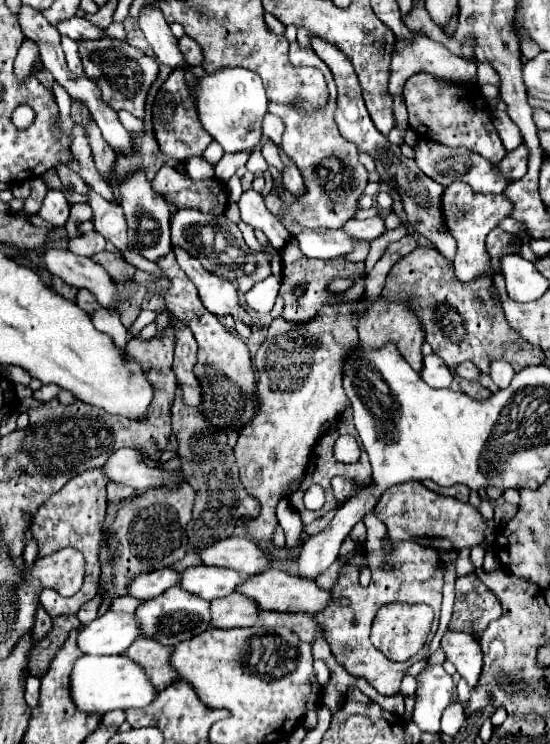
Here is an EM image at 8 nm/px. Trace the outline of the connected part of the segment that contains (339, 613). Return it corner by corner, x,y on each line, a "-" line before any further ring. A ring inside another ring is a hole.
368,513
362,519
366,523
366,543
364,543
364,559
366,565
372,571
372,581
368,587
362,589
358,581
358,571
352,567
344,573
344,577
338,581
338,585
332,589
332,601
326,609
322,609
318,615
314,615
316,623
322,629
322,637
328,641
336,661
352,675
352,677
364,677
380,695
394,695
398,693
398,681
402,679
402,673
406,667
410,667
414,661
420,661
428,655
430,642
438,627
440,617
440,603
442,603
442,573
444,565
438,559
438,551
424,549
412,541
400,541
394,543
390,555
384,549
384,539
388,537
384,523
374,515
-
342,599
348,599
350,605
340,605
-
404,601
404,603
428,603
434,609
434,627
427,637
424,649
421,649
410,661
396,663
386,659
372,643
370,643
370,625
382,605

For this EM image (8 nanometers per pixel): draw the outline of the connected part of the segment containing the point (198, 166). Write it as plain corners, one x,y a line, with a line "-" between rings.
188,157
186,163
186,173
192,177
192,179
208,179
208,177
214,177
214,167
204,161
202,157

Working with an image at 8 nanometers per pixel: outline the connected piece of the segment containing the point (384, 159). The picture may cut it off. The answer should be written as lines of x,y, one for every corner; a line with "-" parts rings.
312,39
312,49
316,51
316,55
330,67
336,87
338,87
338,109
336,109
336,125
342,133
344,139
352,141
362,153
368,153
376,159
376,173
380,175
382,183
386,183
388,187
392,187
394,191
398,191
398,195
402,195
402,203
404,203
404,211
408,217
408,223
420,233
424,235
440,253
444,259
454,261
456,257
456,239
448,233
448,229
444,229
444,215
440,209
440,195
444,195
444,187
438,185
436,181
432,181
430,177
424,177
424,173
416,167
414,159
408,159
400,153
400,147
396,143
390,143
386,135
382,135
374,125
372,119
366,111
364,99
362,99
362,91
360,91
360,83
358,77
354,73
354,67
350,63
350,59
334,45
330,45
328,41
322,39

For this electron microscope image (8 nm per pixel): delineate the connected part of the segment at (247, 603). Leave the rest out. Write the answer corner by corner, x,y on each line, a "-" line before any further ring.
232,593
224,599
212,601
210,613
212,613
210,627
220,627
220,629
252,627
258,619
258,605
240,593

